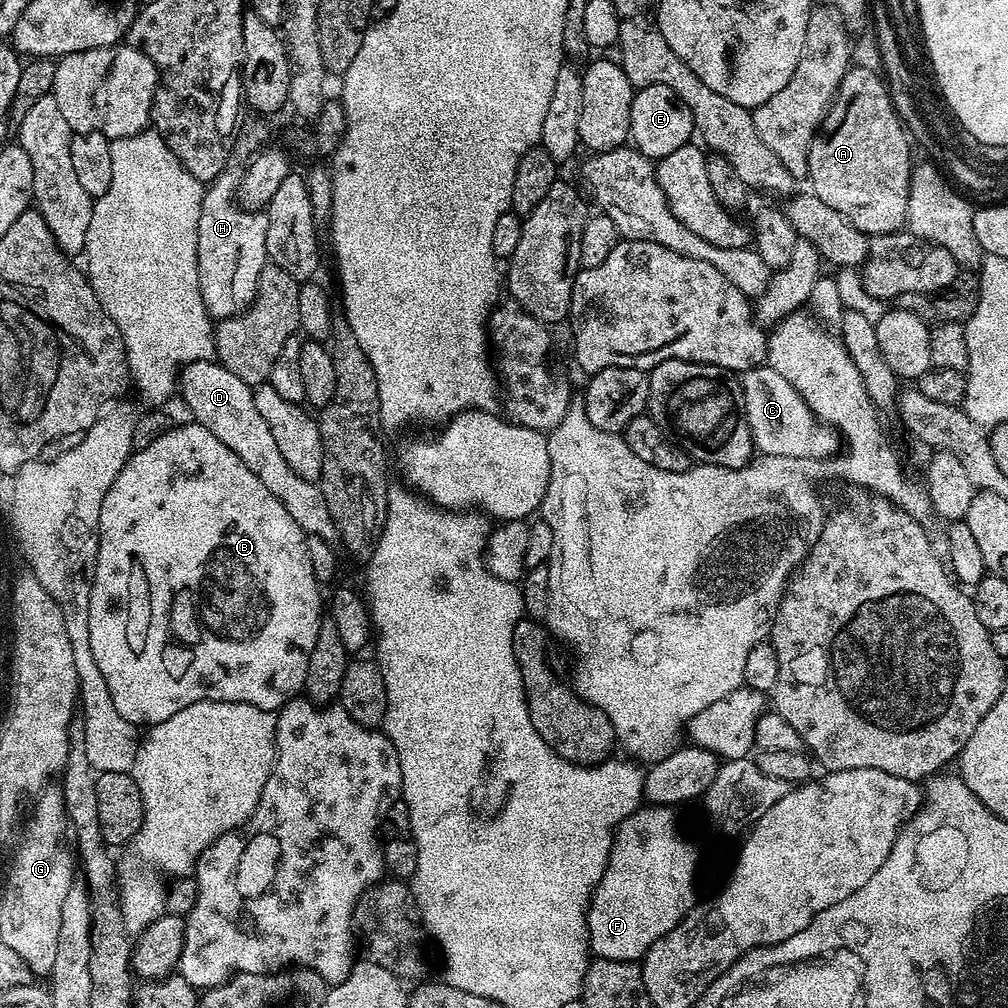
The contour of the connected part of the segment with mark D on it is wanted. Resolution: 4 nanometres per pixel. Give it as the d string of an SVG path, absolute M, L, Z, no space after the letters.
M215 359L196 360L193 364L185 363L178 372L178 396L184 399L193 421L201 424L222 446L233 452L246 468L254 470L262 486L286 506L286 514L298 522L298 526L308 536L317 536L329 542L338 536L336 519L330 514L330 506L326 506L326 498L322 498L319 483L303 480L282 458L282 450L278 450L278 442L274 442L274 434L270 434L270 426L262 414L258 414L256 393L253 385L242 382L235 374L230 374Z

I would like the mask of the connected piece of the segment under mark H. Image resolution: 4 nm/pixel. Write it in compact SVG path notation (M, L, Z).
M229 166L219 172L215 180L203 189L201 214L198 217L198 286L202 302L213 321L229 320L242 314L251 306L256 297L256 287L265 264L269 263L266 250L266 226L268 214L264 210L245 210L236 202L236 187L240 181L241 169Z

